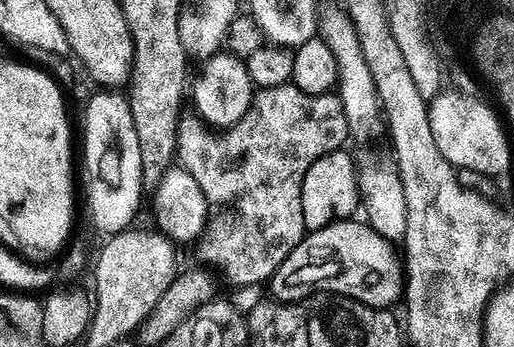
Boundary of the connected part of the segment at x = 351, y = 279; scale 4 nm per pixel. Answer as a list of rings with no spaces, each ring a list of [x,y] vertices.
[[[344,219],[334,221],[328,225],[322,225],[319,229],[312,229],[301,239],[301,243],[297,243],[297,247],[293,247],[293,251],[289,251],[289,255],[281,263],[281,267],[274,273],[269,282],[271,288],[270,296],[281,301],[296,300],[297,293],[291,289],[303,289],[299,291],[314,291],[315,293],[336,293],[342,297],[351,297],[354,301],[365,303],[374,309],[385,309],[394,306],[394,301],[404,296],[405,293],[405,265],[401,260],[400,254],[397,252],[396,246],[386,238],[382,237],[371,225],[363,219]]]

